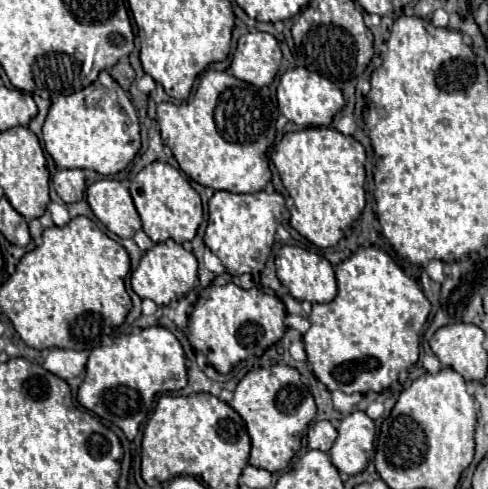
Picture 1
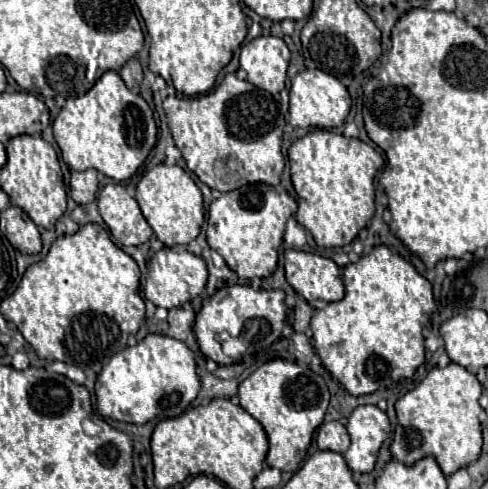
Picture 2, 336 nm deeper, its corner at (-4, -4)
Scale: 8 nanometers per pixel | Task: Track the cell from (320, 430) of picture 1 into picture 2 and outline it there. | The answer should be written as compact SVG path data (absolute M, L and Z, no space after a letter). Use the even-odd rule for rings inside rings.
M324 422L318 428L316 442L320 450L332 450L332 452L344 454L350 446L350 436L340 422Z

